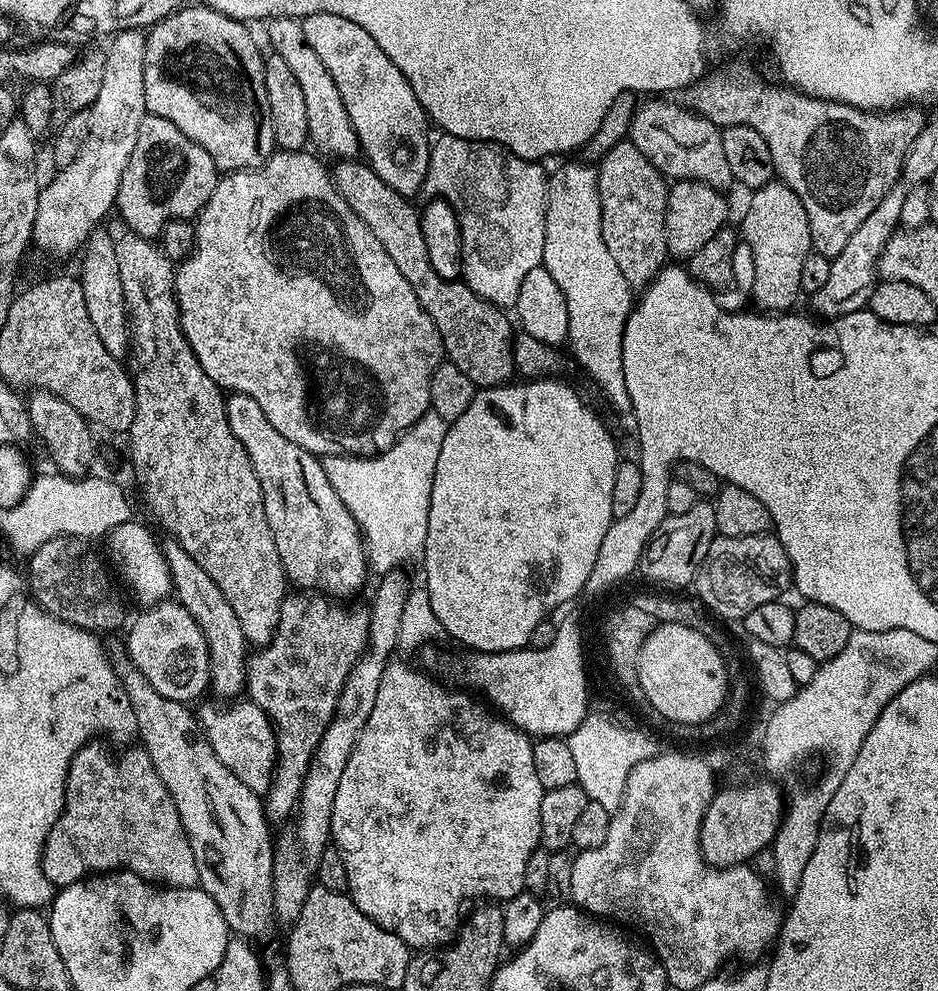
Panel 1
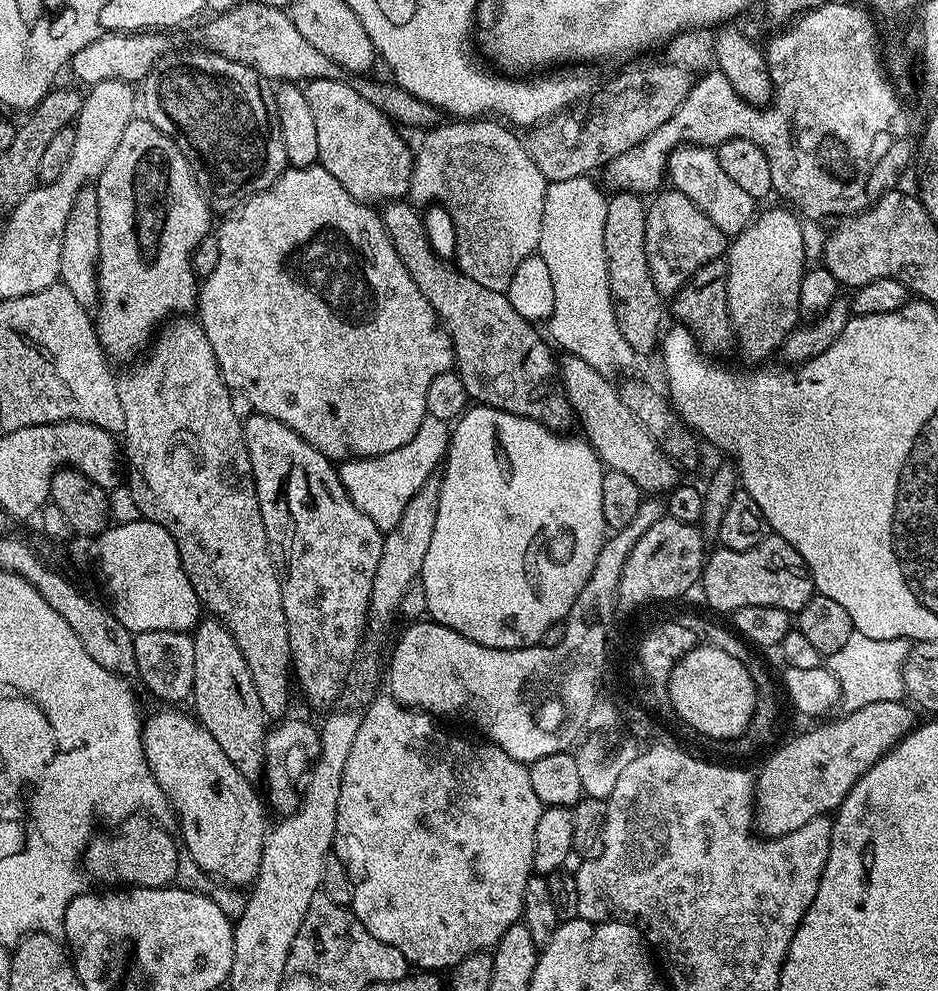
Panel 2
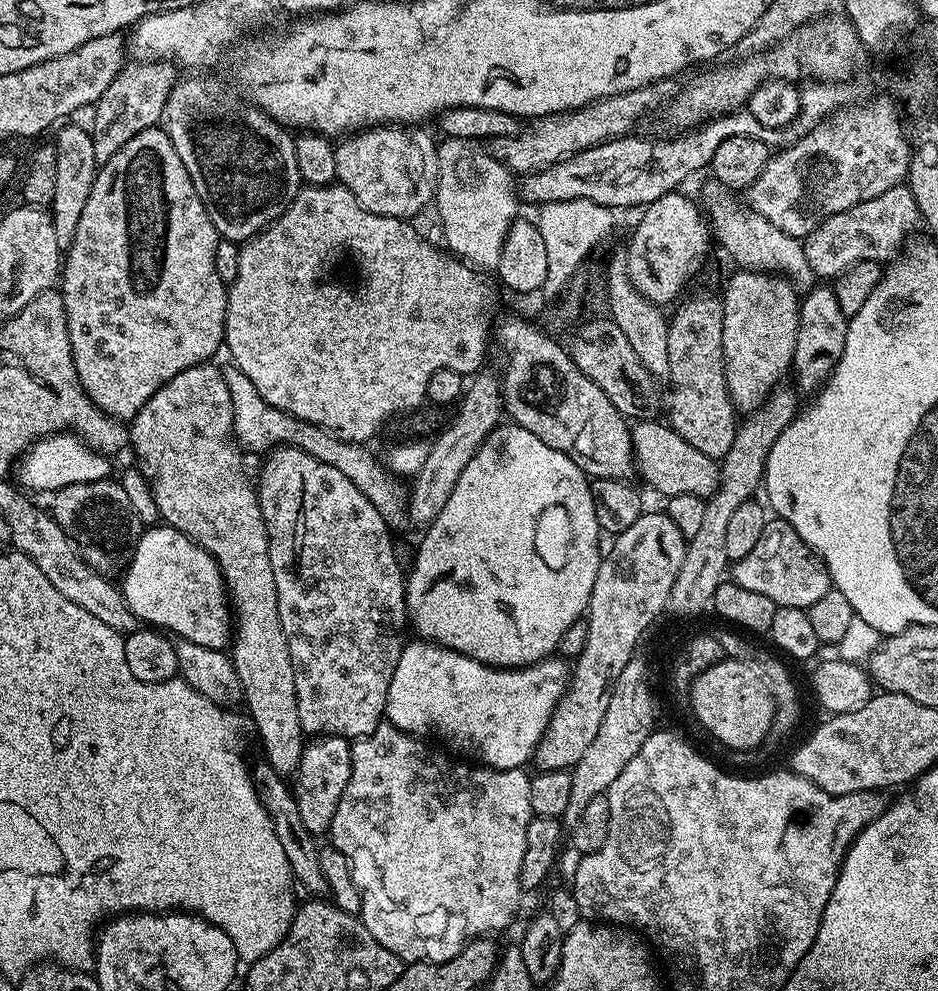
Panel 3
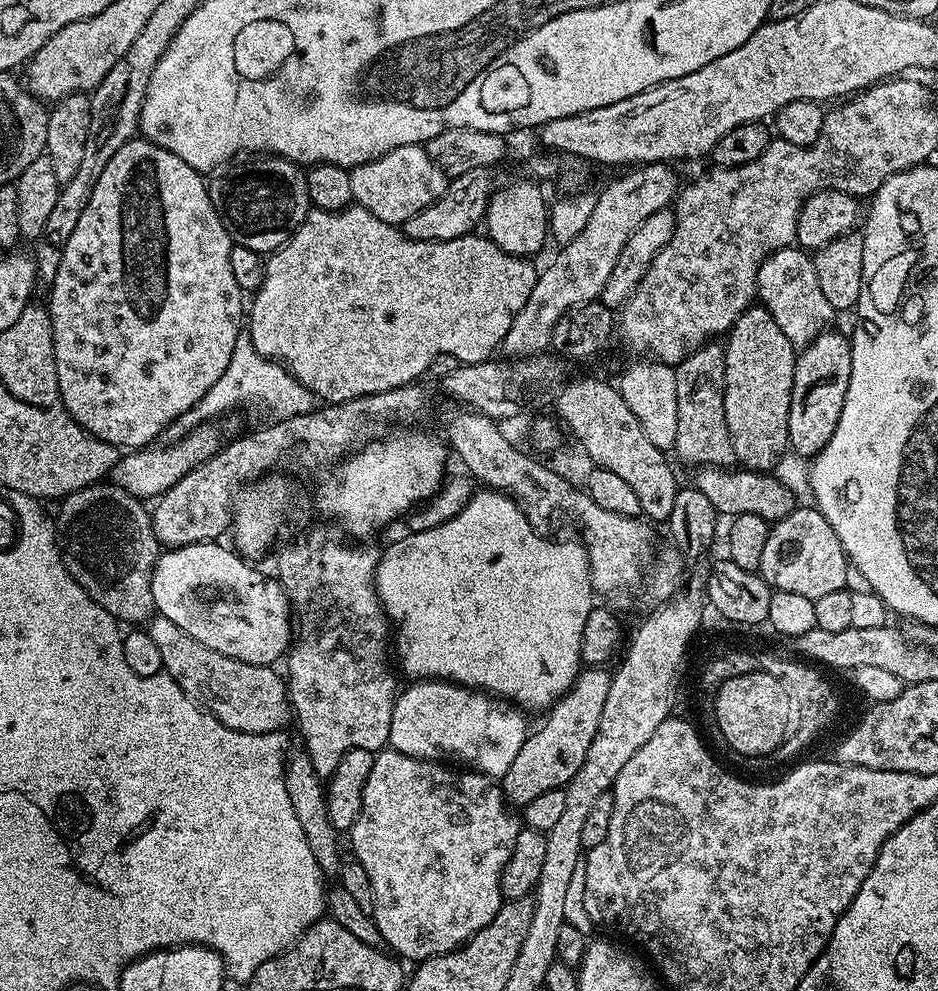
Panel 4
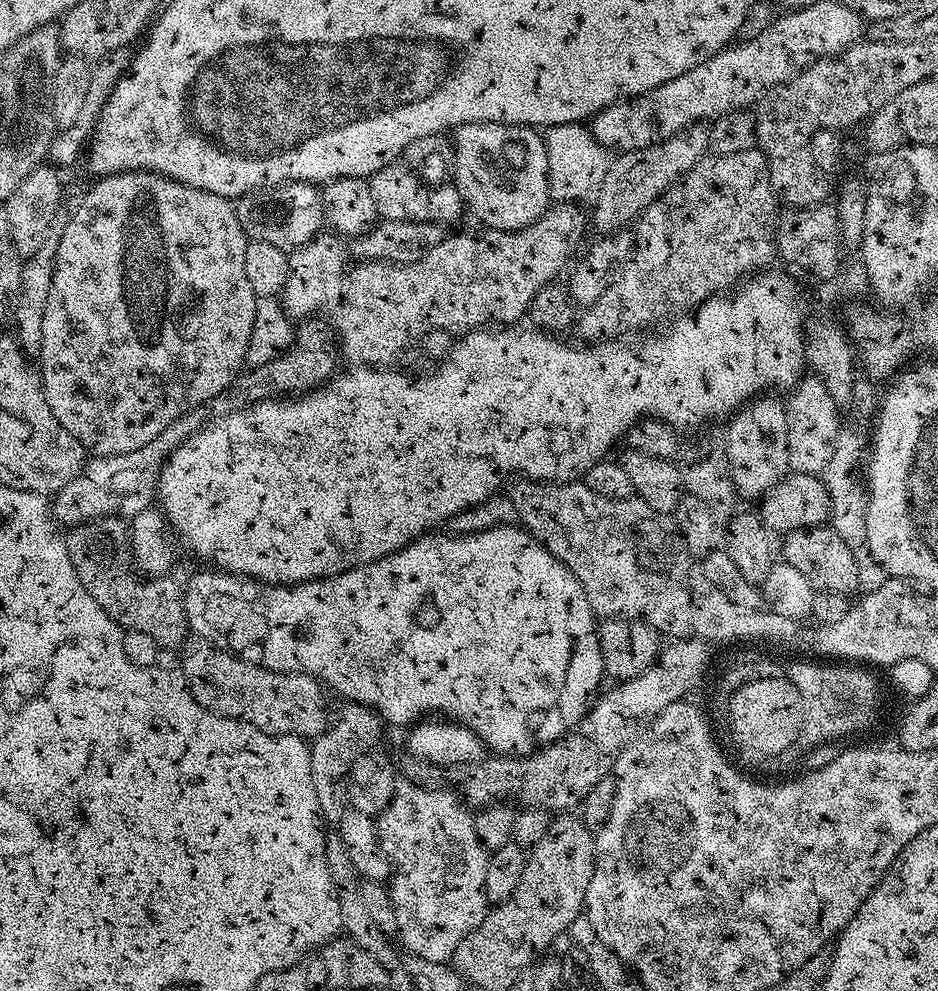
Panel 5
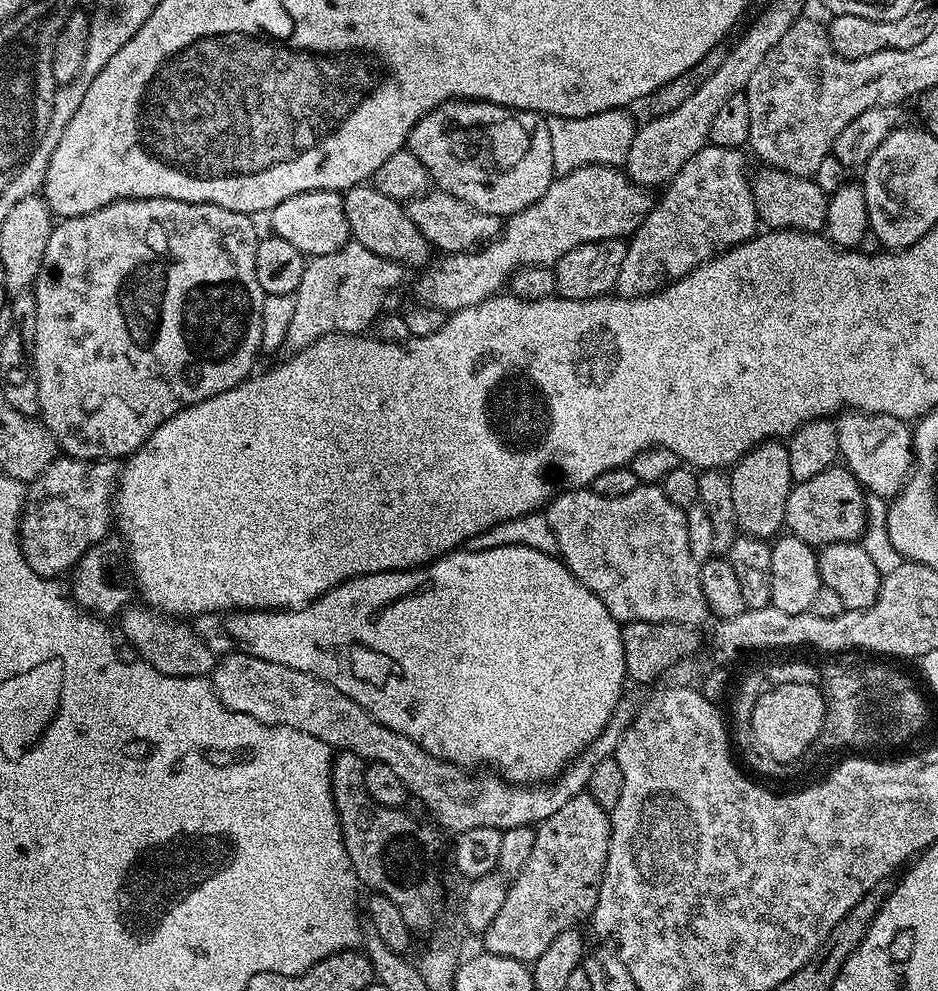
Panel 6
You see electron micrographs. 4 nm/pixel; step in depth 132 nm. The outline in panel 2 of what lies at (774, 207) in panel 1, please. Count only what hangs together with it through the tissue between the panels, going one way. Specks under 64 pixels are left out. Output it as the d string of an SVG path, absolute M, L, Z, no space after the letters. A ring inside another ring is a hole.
M791 207L768 208L757 211L756 217L739 234L731 237L726 253L728 273L726 274L726 298L728 313L735 343L744 351L748 360L764 362L771 352L775 353L784 339L801 323L800 291L806 271L804 264L804 228L801 217Z

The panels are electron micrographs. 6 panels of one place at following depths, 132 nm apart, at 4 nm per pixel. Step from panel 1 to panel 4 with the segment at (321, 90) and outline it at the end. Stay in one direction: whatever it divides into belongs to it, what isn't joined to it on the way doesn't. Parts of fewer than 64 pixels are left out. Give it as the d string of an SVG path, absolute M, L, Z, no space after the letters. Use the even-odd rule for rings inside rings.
M419 144L398 146L398 150L390 150L350 171L350 190L353 201L359 207L370 210L374 218L382 218L382 222L397 226L404 225L407 220L414 218L414 214L418 214L418 210L426 210L434 201L442 198L442 194L448 188L448 181L449 177L445 176L443 170L430 158L427 147Z

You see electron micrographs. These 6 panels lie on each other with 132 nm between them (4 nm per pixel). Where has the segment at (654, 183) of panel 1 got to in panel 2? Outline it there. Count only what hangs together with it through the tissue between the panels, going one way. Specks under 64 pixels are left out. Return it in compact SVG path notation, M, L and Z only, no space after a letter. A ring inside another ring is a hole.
M612 192L606 206L606 230L602 230L602 242L606 242L606 270L616 307L618 330L622 330L622 336L626 342L630 342L640 358L657 351L665 327L664 312L666 316L665 297L654 286L654 278L650 278L650 262L646 260L647 213L645 201L637 193Z

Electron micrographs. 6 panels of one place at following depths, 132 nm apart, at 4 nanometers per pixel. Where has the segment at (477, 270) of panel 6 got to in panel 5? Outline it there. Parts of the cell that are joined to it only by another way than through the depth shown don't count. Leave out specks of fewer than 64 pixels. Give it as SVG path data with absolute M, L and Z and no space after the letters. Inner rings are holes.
M576 202L553 203L548 211L543 212L533 224L526 226L522 230L514 230L513 232L503 232L502 230L490 228L480 230L477 236L452 236L452 234L448 234L445 235L442 242L438 242L438 246L434 246L434 250L424 253L423 258L418 262L410 262L409 264L385 264L382 260L353 262L350 259L350 252L346 247L345 241L339 235L321 234L315 236L310 242L303 244L301 248L291 249L288 258L288 277L286 278L286 284L282 293L282 307L285 313L296 322L315 316L323 318L328 327L336 334L339 355L343 359L345 356L350 362L349 365L352 366L391 365L397 359L397 356L400 355L401 351L411 347L414 342L419 341L420 337L425 336L430 330L446 330L453 334L463 334L477 328L487 328L489 326L512 326L527 317L528 307L534 298L534 294L538 294L538 290L542 290L542 286L553 283L559 277L556 275L560 271L563 273L569 267L570 261L573 259L572 251L579 246L580 239L584 236L584 227L587 229L590 224L586 212L583 212L580 208L583 207Z

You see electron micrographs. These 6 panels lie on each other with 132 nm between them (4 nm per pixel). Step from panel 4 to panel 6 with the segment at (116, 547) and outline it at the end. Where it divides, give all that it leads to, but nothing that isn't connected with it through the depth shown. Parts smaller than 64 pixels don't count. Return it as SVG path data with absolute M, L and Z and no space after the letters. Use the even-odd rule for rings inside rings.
M129 606L119 613L120 628L124 631L123 639L133 644L138 650L143 663L154 666L162 674L170 674L174 678L194 678L195 676L211 677L218 663L217 653L212 653L200 641L200 636L191 628L191 623L180 618L161 614L151 606Z

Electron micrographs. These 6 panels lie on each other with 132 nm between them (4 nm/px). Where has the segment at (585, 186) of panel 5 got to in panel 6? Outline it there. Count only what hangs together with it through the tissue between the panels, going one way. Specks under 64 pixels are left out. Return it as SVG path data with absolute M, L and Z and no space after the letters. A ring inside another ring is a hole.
M611 108L598 114L590 114L586 118L547 117L550 154L554 154L555 175L565 176L591 164L623 165L638 127L638 120L635 120L630 113L631 111L623 108Z

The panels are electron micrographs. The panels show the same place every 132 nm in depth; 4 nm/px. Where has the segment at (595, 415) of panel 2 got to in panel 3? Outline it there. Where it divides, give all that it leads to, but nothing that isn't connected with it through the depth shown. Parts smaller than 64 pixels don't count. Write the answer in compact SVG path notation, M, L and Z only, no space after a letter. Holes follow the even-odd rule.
M659 419L633 423L631 429L639 479L644 479L654 491L661 492L661 497L694 494L707 498L714 494L720 481L720 465L717 461L702 454L702 450L690 446L686 438L682 438L671 426Z

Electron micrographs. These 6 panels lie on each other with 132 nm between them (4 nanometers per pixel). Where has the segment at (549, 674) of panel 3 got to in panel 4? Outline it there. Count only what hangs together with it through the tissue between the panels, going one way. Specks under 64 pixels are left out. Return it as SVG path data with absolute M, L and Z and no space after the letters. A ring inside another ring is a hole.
M418 680L407 685L409 688L399 693L394 702L394 718L390 718L390 738L388 744L395 752L402 754L410 754L414 758L422 758L423 760L435 760L455 762L457 765L463 766L468 770L475 770L482 773L483 776L499 778L506 774L506 770L510 770L510 762L514 762L514 757L518 755L518 750L522 750L522 742L528 736L530 725L524 721L525 713L515 706L509 706L505 701L499 698L493 698L489 693L483 690L473 690L465 688L462 684L454 684L447 680Z

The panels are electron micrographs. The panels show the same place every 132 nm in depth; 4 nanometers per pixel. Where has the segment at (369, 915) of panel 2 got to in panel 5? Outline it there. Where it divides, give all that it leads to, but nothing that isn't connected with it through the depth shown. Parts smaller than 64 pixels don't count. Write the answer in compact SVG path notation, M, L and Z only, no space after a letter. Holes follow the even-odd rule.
M411 782L397 783L394 798L390 798L390 804L375 817L375 821L380 847L388 855L392 867L386 887L394 906L395 935L400 936L404 943L405 953L438 963L451 961L454 950L458 950L458 942L462 942L470 930L482 926L490 910L484 889L490 853L482 846L472 825L473 813L459 791L432 787Z

